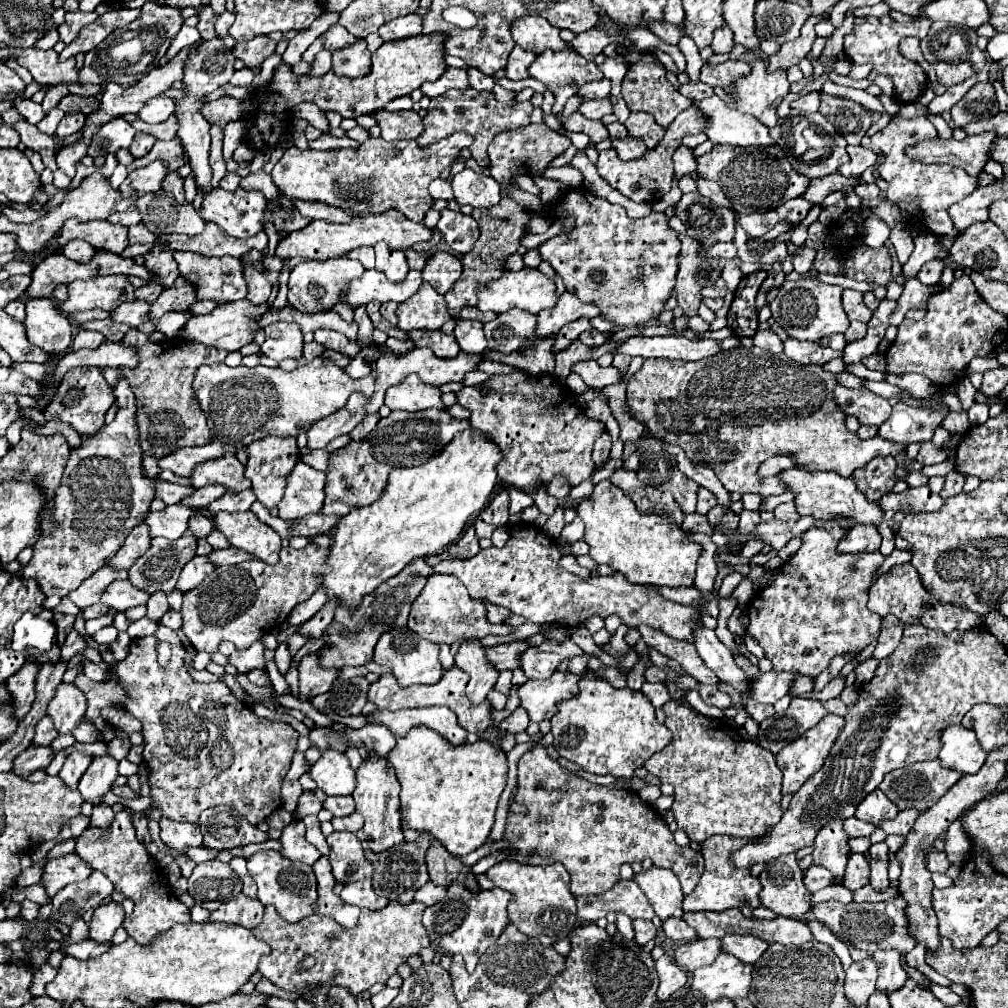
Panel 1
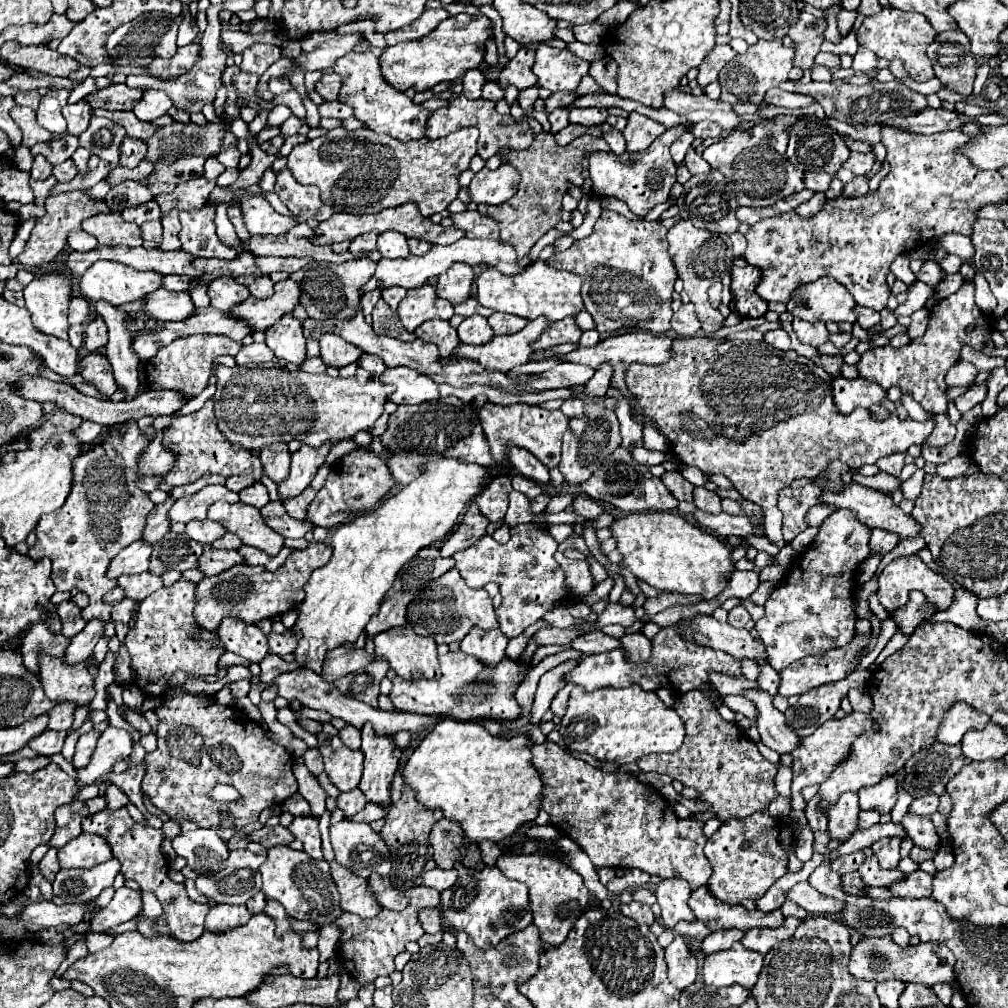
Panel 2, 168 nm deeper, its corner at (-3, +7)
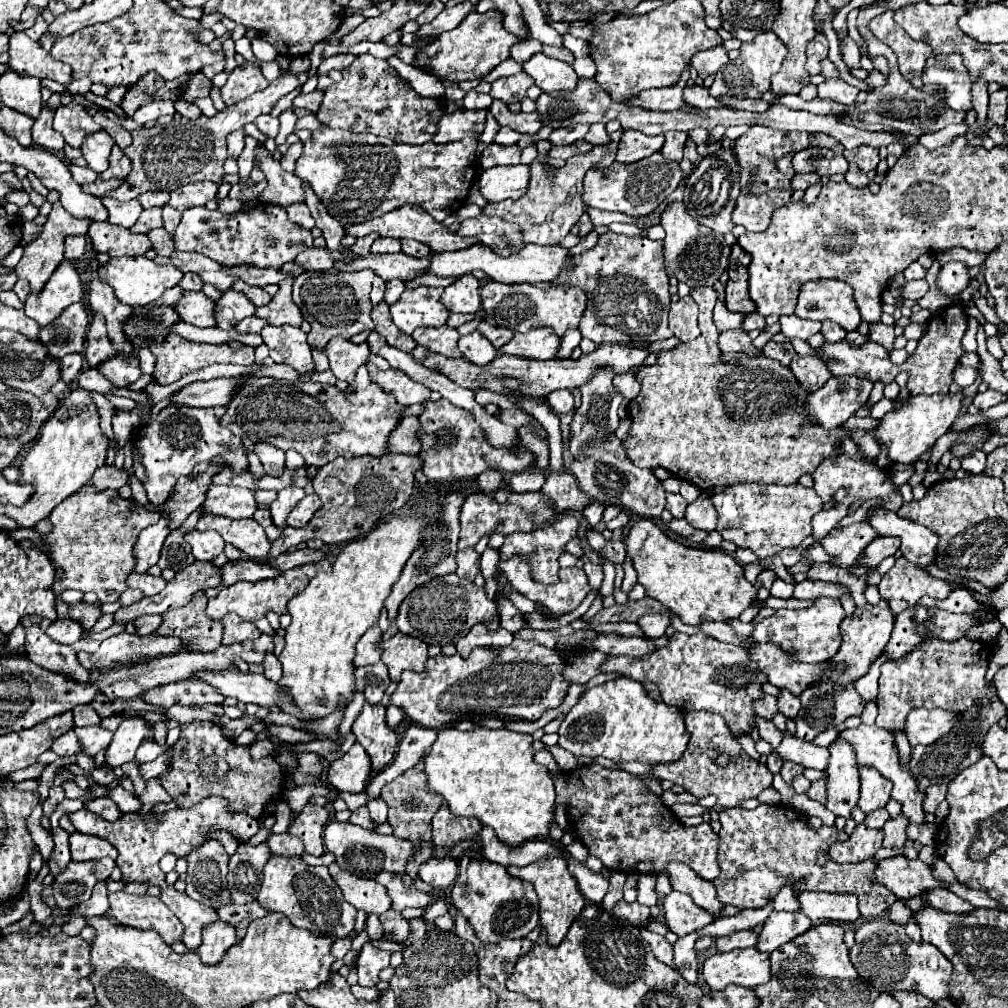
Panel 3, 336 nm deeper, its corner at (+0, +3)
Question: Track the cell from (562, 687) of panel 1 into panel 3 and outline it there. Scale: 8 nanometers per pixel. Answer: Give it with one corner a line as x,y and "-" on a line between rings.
675,632
669,638
667,646
657,648
657,650
653,650
651,654
647,654
643,658
609,656
607,662
603,662
603,674
609,674
609,672
619,674
619,676
627,676
627,678
635,678
641,684
645,684
645,682
657,684
663,702
671,704
671,706
677,706
679,710
685,710
685,712
707,710
707,712
715,712
715,714
723,716
723,720
727,722
727,726
733,732
733,736
747,734
753,728
755,710
753,710
751,702
763,696
761,684
767,682
765,674
757,668
755,662
749,660
749,654
741,646
723,644
723,642
719,642
719,640
715,640
715,638
707,636
707,634
693,634
693,636
689,636
689,634
681,634
681,632

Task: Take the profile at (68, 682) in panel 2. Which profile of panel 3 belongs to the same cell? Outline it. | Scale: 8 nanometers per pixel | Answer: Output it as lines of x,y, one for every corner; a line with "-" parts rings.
27,616
21,622
23,622
25,634
27,634
25,652
35,664
39,664
45,670
51,670
55,674
67,674
67,678
75,678
75,682
89,680
89,672
83,670
81,662
77,660
77,654
71,646
53,642
37,624
31,624

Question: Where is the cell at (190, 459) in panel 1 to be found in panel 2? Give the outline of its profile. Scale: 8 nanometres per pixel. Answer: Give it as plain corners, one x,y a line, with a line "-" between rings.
158,432
156,440
144,448
140,462
138,462
138,474
160,476
160,474
166,474
166,470
170,470
170,466
174,466
174,454
170,454
170,450
166,450
162,446
160,436
162,434

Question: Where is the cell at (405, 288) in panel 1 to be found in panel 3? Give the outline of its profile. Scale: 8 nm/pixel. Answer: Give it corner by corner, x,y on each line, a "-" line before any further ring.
473,244
469,248
457,250
457,252
443,252
443,254
431,254
431,262
427,266
427,274
449,278
449,276
463,276
475,270
483,270
491,280
503,282
503,284
537,284
537,282
551,282
565,266
565,258
569,256
567,248
561,246
539,246
539,244
525,244
519,252
509,254
507,258
501,258
491,250
491,246

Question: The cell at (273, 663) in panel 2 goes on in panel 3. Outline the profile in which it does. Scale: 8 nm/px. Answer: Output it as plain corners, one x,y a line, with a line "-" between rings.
267,654
267,656
265,656
263,668
265,668
265,672
263,672
265,678
269,678
269,680
273,680
273,682
279,682
279,678
283,676
283,674
281,674
281,662
277,660
275,654

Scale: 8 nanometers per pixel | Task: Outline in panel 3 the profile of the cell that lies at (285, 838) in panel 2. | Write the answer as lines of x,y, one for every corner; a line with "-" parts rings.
271,834
265,842
271,850
271,854
281,854
281,856
301,856
305,852
303,842
295,838
293,834

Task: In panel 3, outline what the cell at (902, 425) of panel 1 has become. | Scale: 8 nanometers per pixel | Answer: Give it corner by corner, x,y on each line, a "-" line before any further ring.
987,390
987,392
981,392
973,398
973,404
979,408
979,410
987,410
999,402
1005,402
1007,396
1001,394
1001,392
995,392
995,390

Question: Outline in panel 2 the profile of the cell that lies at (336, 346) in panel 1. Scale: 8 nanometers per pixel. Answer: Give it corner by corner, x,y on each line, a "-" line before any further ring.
324,334
320,338
320,356
326,366
344,368
356,362
362,356
362,350
358,350
358,346
346,342
344,338
338,338
336,334

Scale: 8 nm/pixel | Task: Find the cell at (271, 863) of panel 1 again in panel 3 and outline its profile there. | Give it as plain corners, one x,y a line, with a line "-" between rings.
271,856
263,868
263,884
257,902
269,912
281,912
287,920
315,936
345,938
355,924
357,910
343,898
339,886
327,872
327,866
309,866
297,856

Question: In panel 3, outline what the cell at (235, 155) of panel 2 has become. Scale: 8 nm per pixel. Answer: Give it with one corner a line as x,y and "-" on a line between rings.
237,130
237,132
231,132
227,136
227,150
229,150
229,156
231,158
239,158
241,150
243,150
243,138
245,138
245,132
243,130

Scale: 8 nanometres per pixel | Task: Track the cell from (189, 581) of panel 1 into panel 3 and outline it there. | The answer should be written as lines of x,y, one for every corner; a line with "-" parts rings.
231,560
225,566
221,566
219,570
223,570
223,586
231,586
239,580
257,582
257,580
273,578
273,576
279,574
279,570
275,570
271,566
261,566
253,560
237,560
237,562

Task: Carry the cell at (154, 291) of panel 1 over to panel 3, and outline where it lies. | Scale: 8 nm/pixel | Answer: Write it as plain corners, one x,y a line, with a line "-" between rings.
185,274
177,286
179,286
179,288
183,288
183,290
199,292
199,290
201,290
201,286
203,286
203,280
201,280
197,274

